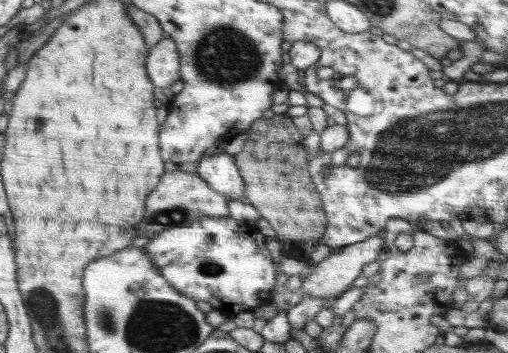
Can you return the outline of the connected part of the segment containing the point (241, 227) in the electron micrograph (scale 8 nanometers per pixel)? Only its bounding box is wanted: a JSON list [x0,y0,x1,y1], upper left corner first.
[146,216,277,310]

